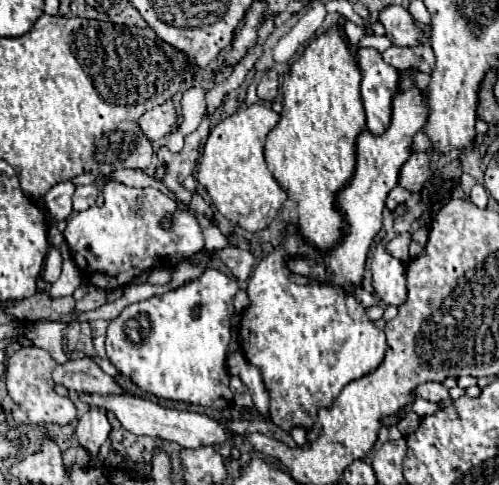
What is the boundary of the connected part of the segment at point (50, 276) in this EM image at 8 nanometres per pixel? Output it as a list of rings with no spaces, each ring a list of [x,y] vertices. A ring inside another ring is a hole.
[[[50,249],[48,257],[46,257],[46,265],[44,265],[44,273],[42,277],[48,281],[48,283],[54,283],[58,277],[60,277],[60,269],[62,269],[62,255],[58,249]]]

